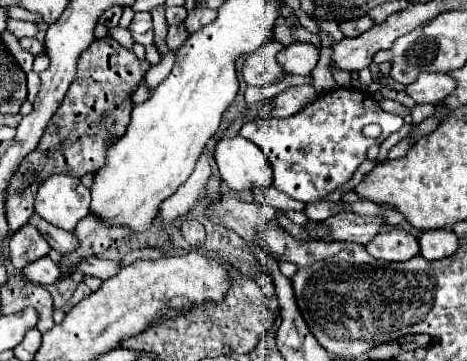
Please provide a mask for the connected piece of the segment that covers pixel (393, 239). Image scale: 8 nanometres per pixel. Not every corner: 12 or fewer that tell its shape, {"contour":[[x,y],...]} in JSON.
{"contour":[[399,229],[375,235],[365,247],[385,261],[419,255],[417,237]]}

